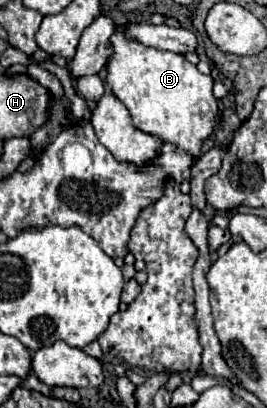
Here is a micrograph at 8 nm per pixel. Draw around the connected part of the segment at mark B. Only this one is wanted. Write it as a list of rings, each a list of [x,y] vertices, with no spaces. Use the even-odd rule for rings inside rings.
[[[118,26],[110,38],[112,56],[106,64],[108,84],[114,96],[128,108],[132,124],[146,134],[178,146],[194,160],[202,156],[204,140],[214,132],[218,116],[218,100],[212,94],[212,76],[202,74],[184,56],[142,46],[128,40],[124,26]]]

